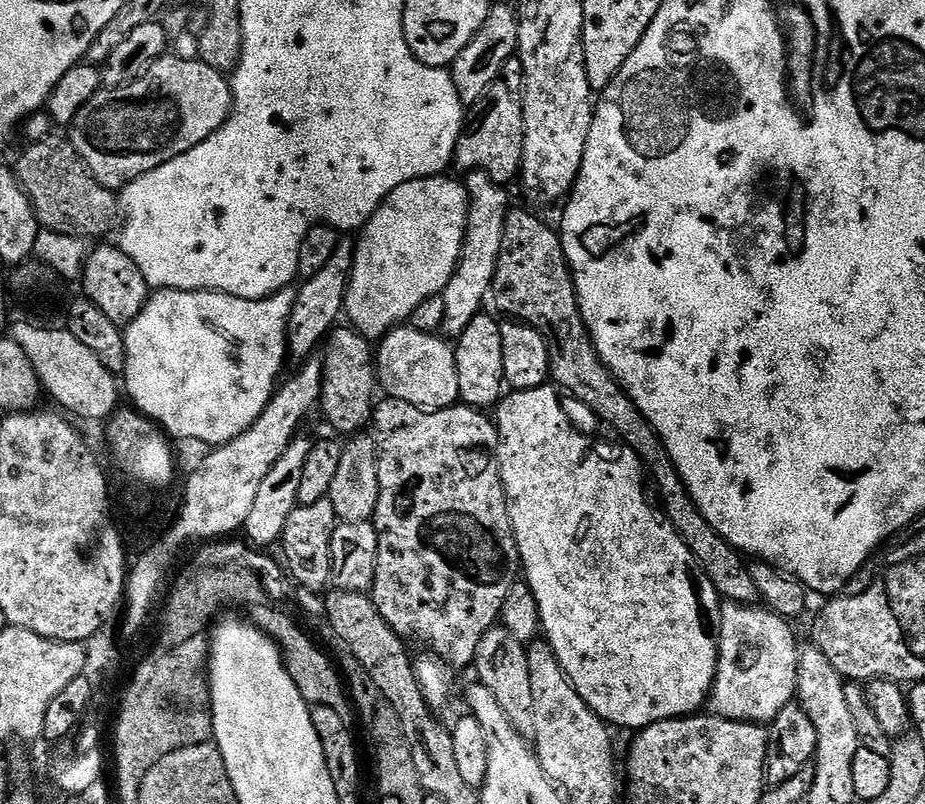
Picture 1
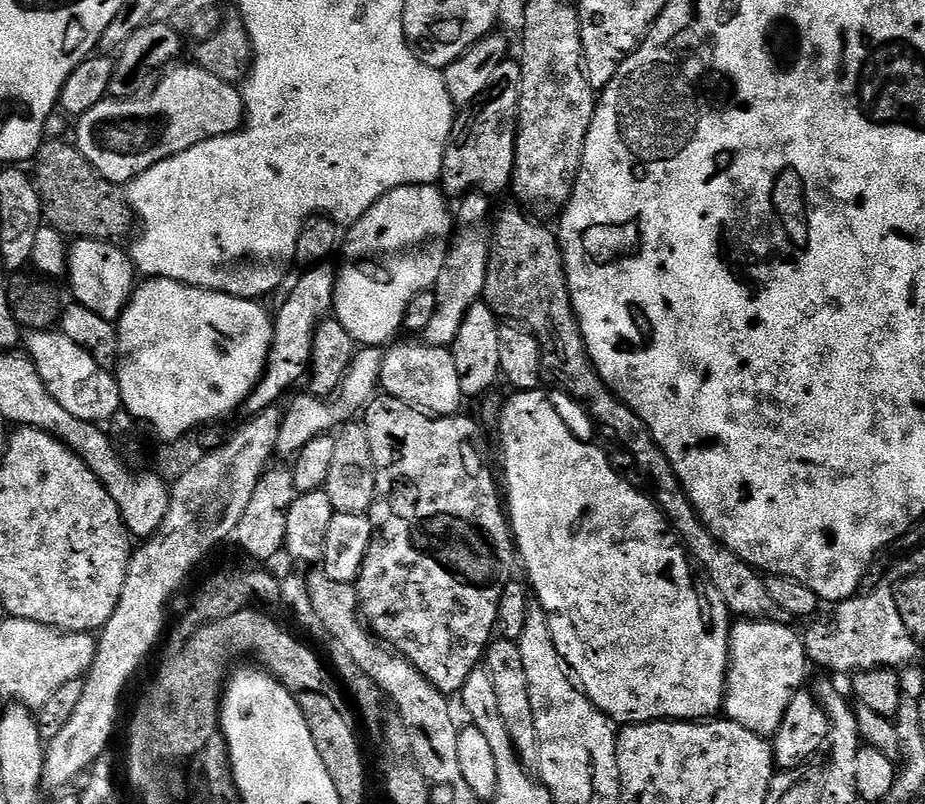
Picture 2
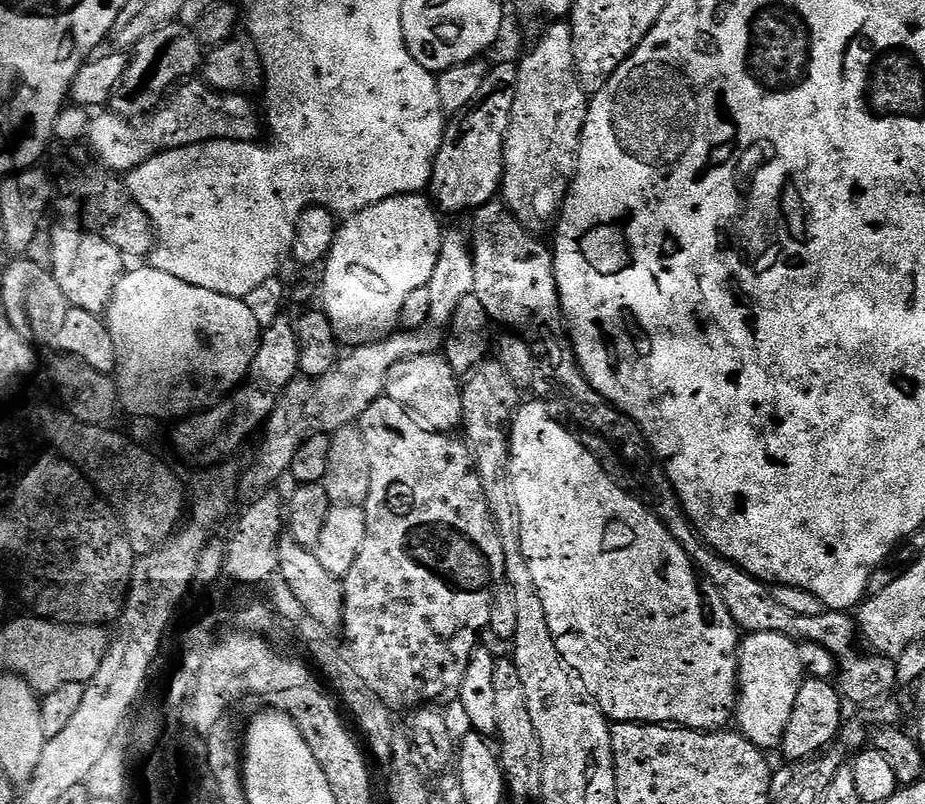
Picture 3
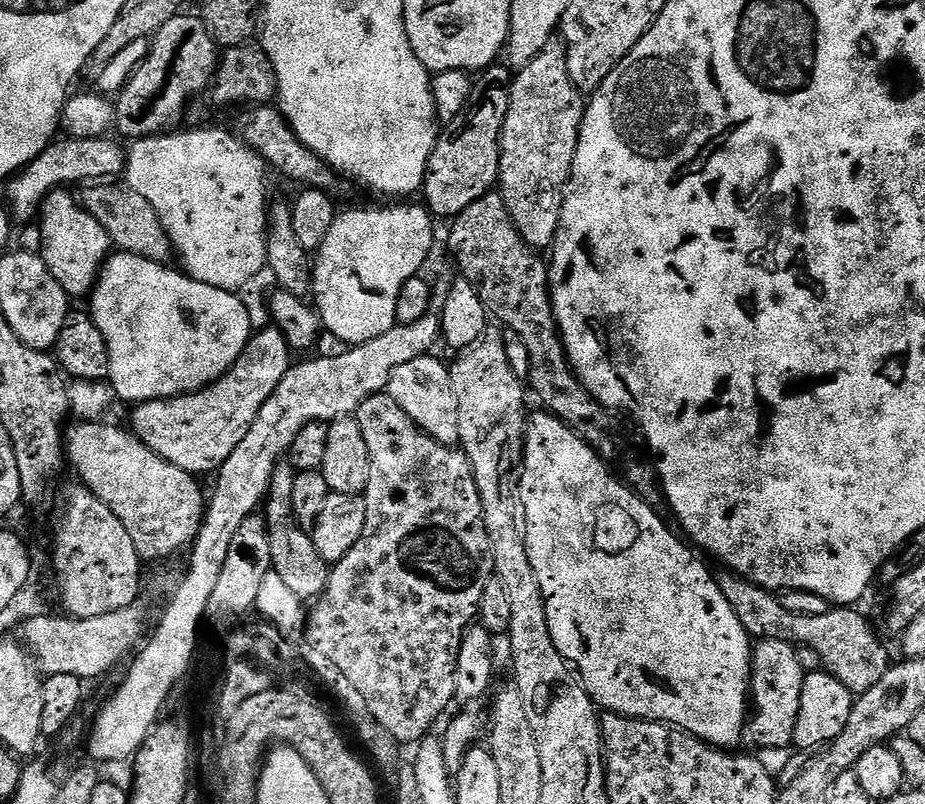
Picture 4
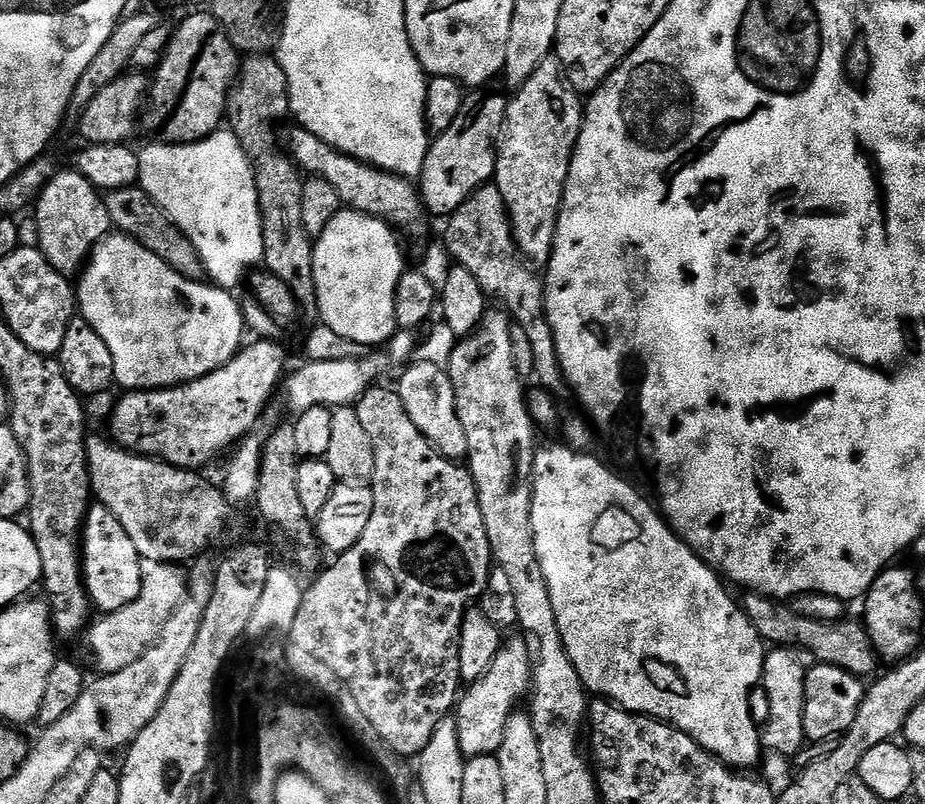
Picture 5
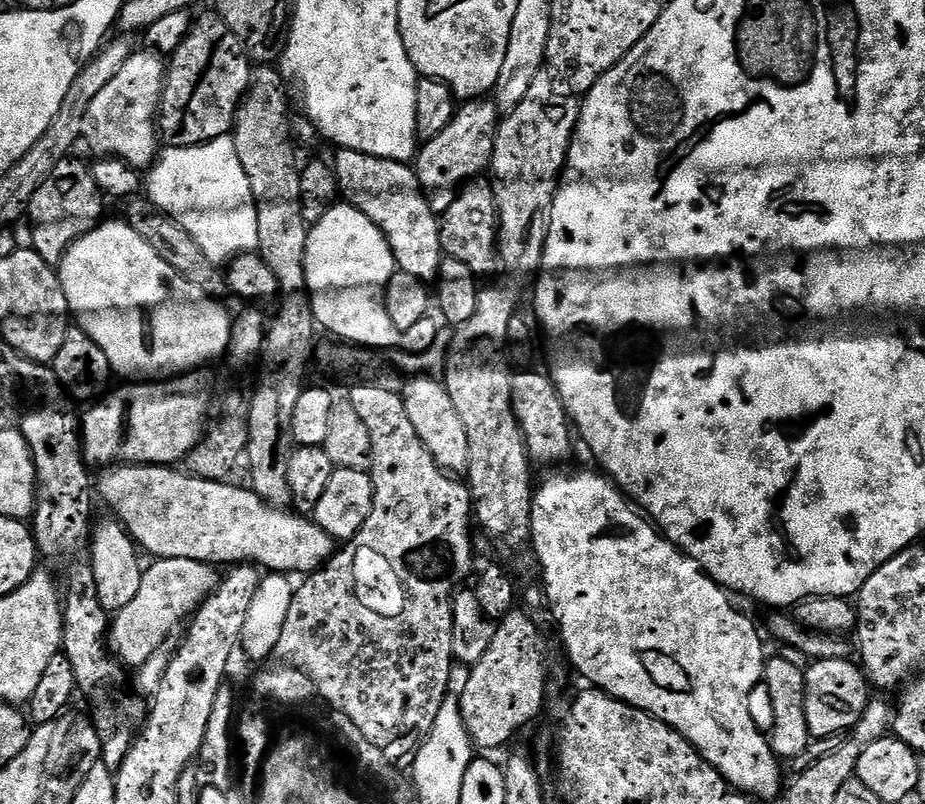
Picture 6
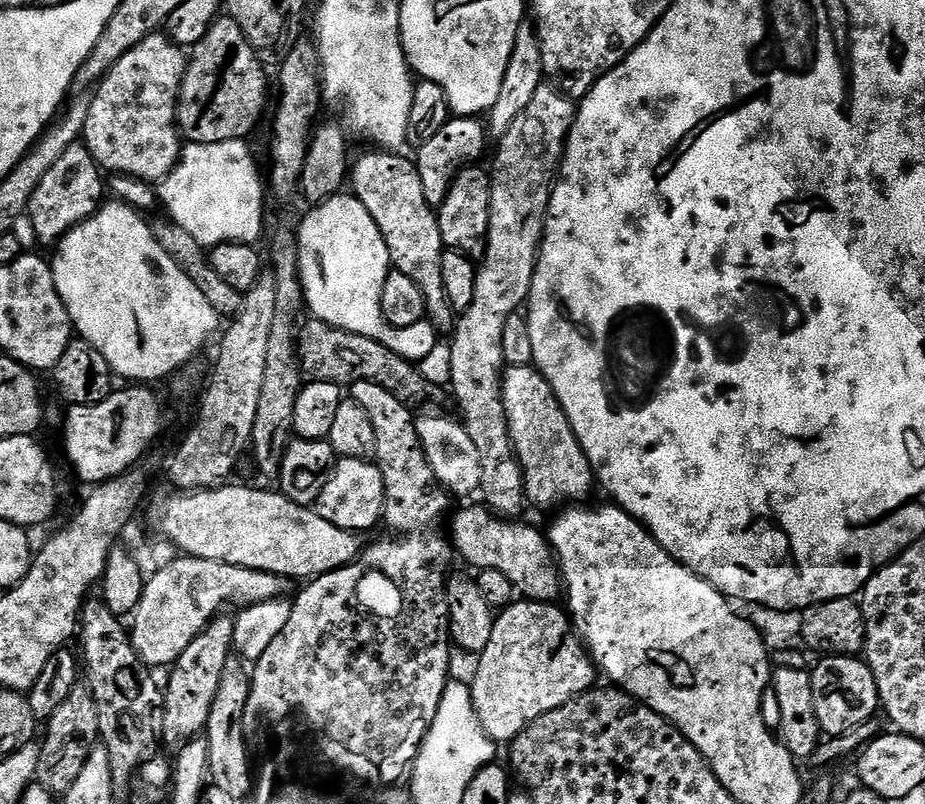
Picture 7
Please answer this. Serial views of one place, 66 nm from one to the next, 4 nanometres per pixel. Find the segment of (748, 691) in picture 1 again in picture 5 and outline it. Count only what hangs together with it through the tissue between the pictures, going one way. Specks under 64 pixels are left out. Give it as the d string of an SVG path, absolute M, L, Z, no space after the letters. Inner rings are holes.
M773 647L764 657L762 689L768 699L768 721L762 724L762 744L765 749L791 758L805 747L804 703L806 702L806 669L794 659L794 651Z

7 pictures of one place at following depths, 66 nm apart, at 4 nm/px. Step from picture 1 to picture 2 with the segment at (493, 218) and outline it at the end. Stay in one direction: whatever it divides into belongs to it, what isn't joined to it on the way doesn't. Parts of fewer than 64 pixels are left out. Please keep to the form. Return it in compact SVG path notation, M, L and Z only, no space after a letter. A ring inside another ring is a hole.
M470 192L467 196L459 197L457 204L460 205L455 205L454 208L452 242L434 289L438 298L438 310L434 310L434 318L426 325L422 334L423 343L435 348L451 349L466 314L476 304L481 303L486 286L488 255L492 249L490 221L494 216L493 201L482 192Z

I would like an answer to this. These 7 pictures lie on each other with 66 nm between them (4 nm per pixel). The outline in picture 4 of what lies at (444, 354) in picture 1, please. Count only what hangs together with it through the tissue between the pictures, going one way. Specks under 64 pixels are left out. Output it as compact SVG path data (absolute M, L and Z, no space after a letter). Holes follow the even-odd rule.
M429 354L422 358L414 358L414 362L405 362L403 366L398 366L386 391L427 436L433 436L439 444L456 446L460 442L458 398L454 394L449 365L435 360L434 357L435 355Z

